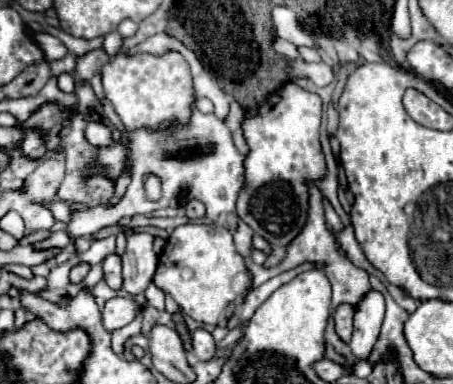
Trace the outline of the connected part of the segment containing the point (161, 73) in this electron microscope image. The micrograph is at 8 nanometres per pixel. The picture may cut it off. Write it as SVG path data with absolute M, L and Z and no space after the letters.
M165 53L163 57L153 55L115 55L107 65L101 67L105 99L113 105L125 129L149 127L157 129L161 121L187 123L193 109L193 81L187 61L179 53Z

